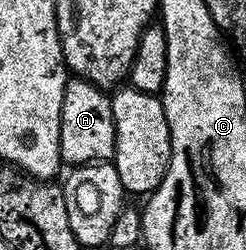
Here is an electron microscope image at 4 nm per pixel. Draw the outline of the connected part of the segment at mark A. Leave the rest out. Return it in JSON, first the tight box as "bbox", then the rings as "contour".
{"bbox":[59,76,115,168],"contour":[[[76,76],[70,77],[65,83],[59,128],[59,152],[62,163],[69,168],[112,159],[115,152],[113,100],[102,87]]]}

